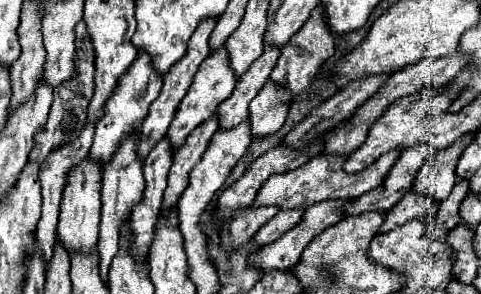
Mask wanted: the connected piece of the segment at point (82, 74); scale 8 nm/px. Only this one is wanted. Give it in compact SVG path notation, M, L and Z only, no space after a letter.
M79 21L75 27L75 47L77 47L77 55L73 61L77 61L77 73L69 79L61 83L61 89L55 91L55 101L51 105L49 111L49 119L45 123L45 129L41 133L37 133L37 145L33 145L33 153L29 153L29 161L37 161L39 165L45 163L49 151L71 143L77 139L77 135L81 133L85 119L87 119L87 105L93 97L93 73L95 73L95 53L93 53L93 45L91 45L91 37L85 29L85 21Z

